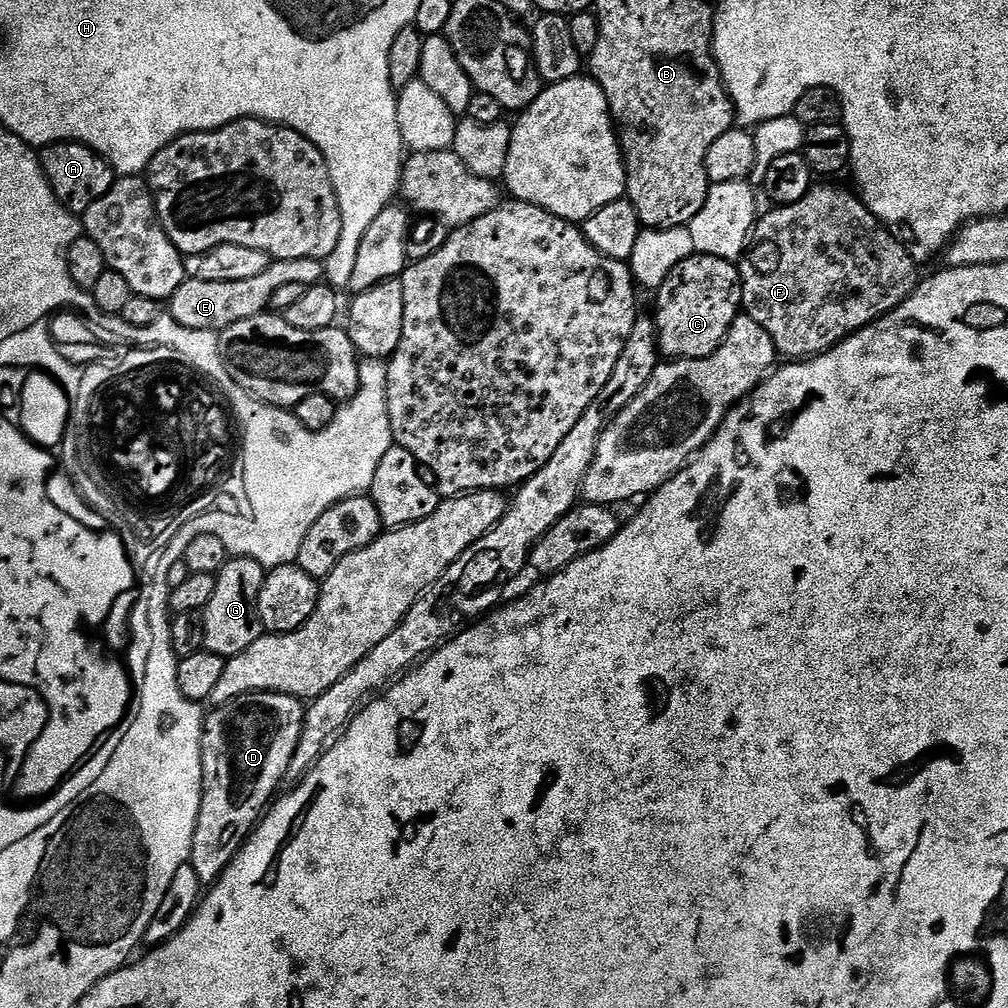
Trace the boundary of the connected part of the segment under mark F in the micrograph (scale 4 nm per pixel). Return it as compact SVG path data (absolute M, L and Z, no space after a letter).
M817 183L808 191L806 198L801 198L801 200L793 204L781 204L771 210L773 212L768 212L765 216L763 213L757 219L747 251L744 252L738 267L740 269L742 298L744 299L743 311L750 318L754 318L754 322L758 322L758 326L762 326L762 330L766 330L766 334L770 334L777 353L781 357L795 362L829 352L835 344L845 340L851 332L862 330L868 324L873 324L876 320L883 318L888 312L894 311L915 290L918 283L918 275L916 276L918 261L912 257L905 241L889 232L888 227L865 206L863 200L860 199L855 191L847 192L846 189L835 188L832 184Z

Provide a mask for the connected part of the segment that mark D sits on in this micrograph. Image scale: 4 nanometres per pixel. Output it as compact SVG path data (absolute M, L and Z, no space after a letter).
M251 692L224 704L220 708L212 708L204 718L204 733L202 734L202 778L204 789L202 790L202 802L198 810L198 822L194 830L194 842L192 843L192 859L190 861L194 874L198 874L201 885L211 886L220 879L220 876L230 866L230 862L238 853L245 840L252 835L254 825L263 817L266 809L273 803L277 795L276 787L285 783L284 775L290 766L290 758L294 758L294 750L298 750L298 738L302 738L302 726L304 725L305 705L298 698L278 694L277 692Z

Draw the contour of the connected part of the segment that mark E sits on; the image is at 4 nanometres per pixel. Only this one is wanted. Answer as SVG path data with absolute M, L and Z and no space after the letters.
M314 258L273 260L265 273L239 282L198 282L185 279L184 284L178 286L178 290L174 290L170 301L170 315L174 318L174 322L190 326L190 330L221 333L234 326L234 322L246 322L246 318L265 315L269 311L274 294L278 294L282 286L291 284L311 286L323 280L324 265Z

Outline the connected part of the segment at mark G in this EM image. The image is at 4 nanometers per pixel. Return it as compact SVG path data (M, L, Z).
M232 556L226 566L222 566L222 570L216 573L214 598L210 598L202 613L206 630L204 647L207 651L225 658L237 656L260 637L262 629L258 614L258 594L262 590L265 575L266 569L257 560L245 556Z

